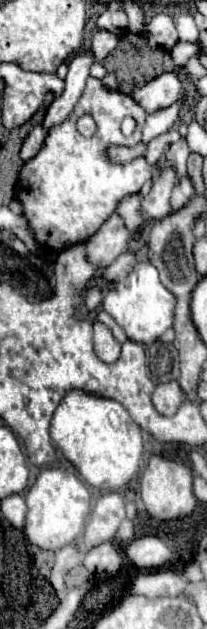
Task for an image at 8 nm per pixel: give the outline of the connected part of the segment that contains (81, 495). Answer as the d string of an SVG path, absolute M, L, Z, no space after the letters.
M42 468L36 482L26 492L26 526L24 534L30 544L36 544L44 550L58 550L62 546L74 544L84 530L86 516L90 512L90 492L86 484L68 470L62 468Z

